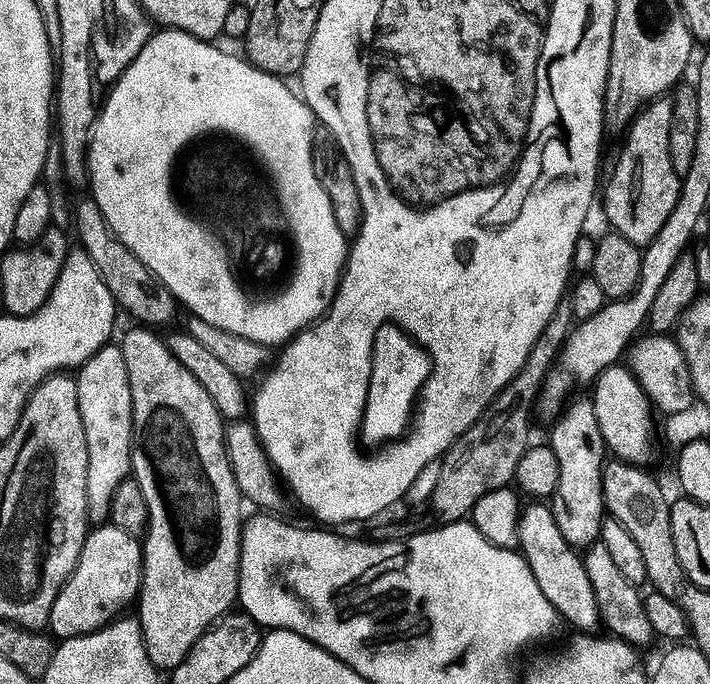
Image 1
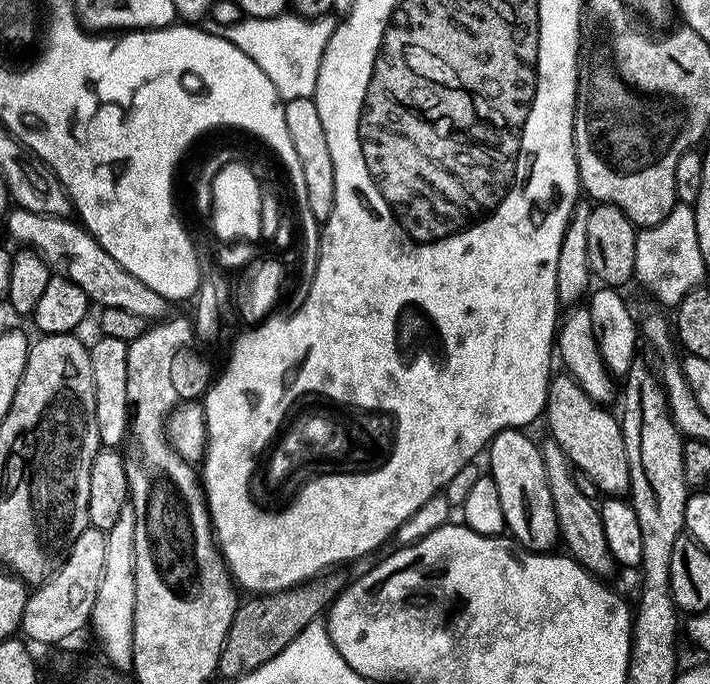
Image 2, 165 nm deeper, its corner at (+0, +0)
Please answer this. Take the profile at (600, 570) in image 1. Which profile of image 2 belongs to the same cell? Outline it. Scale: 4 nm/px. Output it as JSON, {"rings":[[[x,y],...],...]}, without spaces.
{"rings":[[[548,438],[542,444],[544,461],[546,462],[546,478],[550,482],[550,494],[554,498],[554,514],[558,514],[560,538],[567,555],[578,561],[589,574],[597,578],[609,578],[618,572],[616,559],[610,554],[610,546],[606,543],[606,526],[602,526],[602,514],[597,501],[586,498],[582,490],[578,490],[577,471],[572,467],[570,458],[558,446],[556,441]]]}

